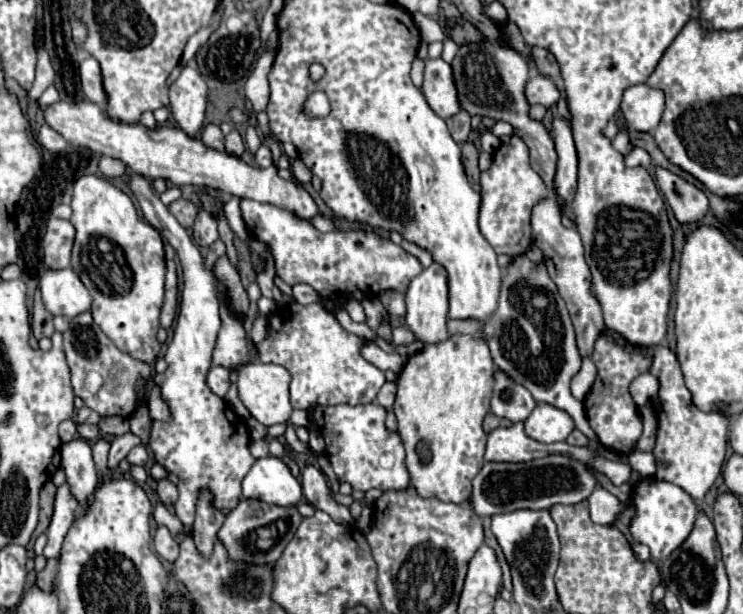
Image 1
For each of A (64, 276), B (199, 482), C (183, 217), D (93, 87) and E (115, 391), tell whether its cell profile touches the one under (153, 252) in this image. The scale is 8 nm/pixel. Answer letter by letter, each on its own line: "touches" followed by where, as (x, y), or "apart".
A: touches (83, 286)
B: touches (155, 228)
C: apart
D: apart
E: touches (115, 344)

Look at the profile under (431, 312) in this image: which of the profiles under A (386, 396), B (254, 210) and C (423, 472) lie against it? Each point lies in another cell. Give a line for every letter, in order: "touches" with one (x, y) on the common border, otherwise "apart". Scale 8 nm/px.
A: apart
B: touches (411, 280)
C: touches (446, 338)

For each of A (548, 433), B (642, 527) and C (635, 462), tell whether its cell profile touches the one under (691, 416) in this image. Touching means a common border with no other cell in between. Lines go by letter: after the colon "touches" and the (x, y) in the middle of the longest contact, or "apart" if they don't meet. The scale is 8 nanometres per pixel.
A: apart
B: touches (687, 494)
C: touches (655, 463)

